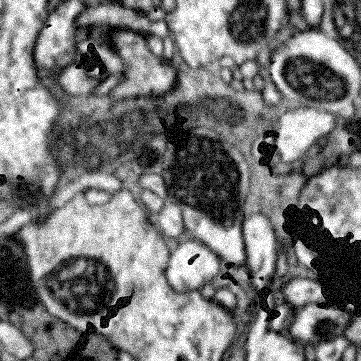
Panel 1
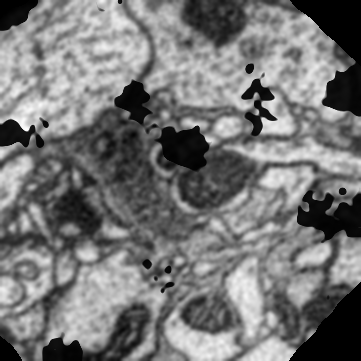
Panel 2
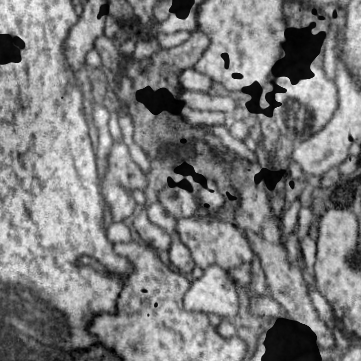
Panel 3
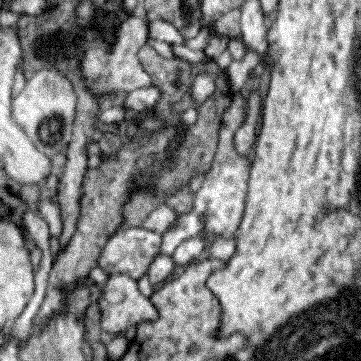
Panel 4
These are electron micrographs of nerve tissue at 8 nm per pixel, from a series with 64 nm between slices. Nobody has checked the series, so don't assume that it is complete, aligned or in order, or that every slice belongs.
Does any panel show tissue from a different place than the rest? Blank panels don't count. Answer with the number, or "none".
none

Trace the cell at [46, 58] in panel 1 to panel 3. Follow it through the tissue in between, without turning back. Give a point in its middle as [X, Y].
[90, 26]

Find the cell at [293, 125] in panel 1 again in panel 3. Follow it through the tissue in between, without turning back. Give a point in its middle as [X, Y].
[356, 109]

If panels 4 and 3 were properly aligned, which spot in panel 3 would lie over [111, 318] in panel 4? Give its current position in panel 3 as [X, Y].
[233, 306]

